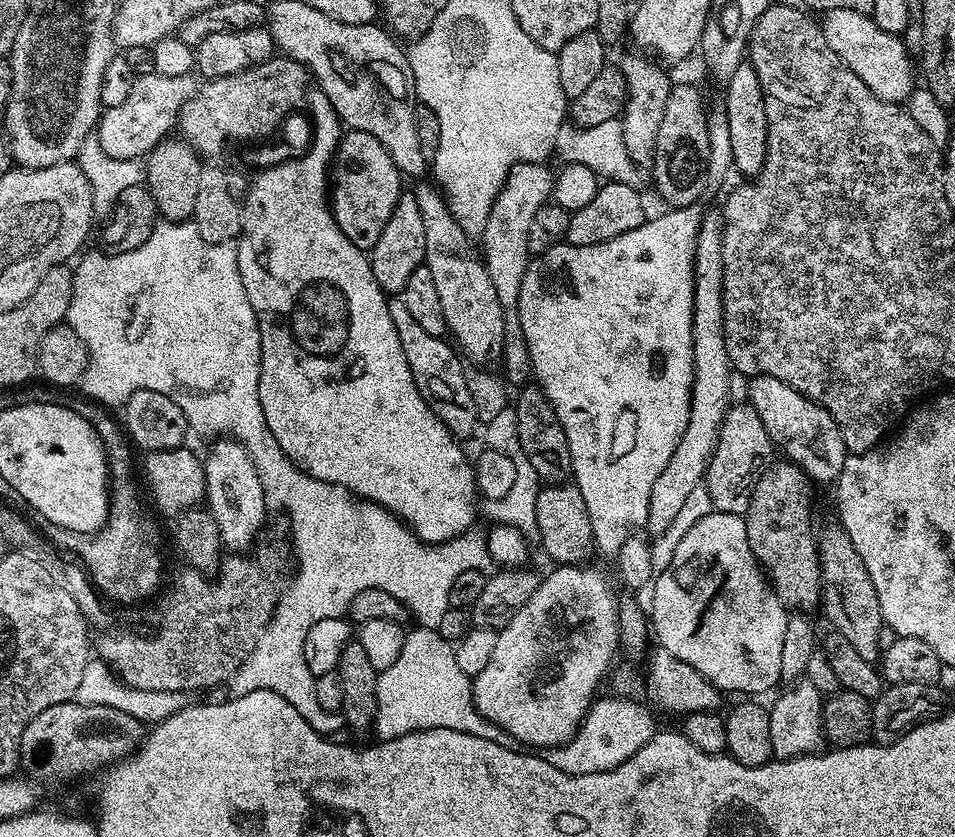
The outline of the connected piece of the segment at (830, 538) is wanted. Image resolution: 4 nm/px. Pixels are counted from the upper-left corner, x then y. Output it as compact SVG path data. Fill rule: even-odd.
M832 522L829 528L819 529L818 551L822 612L828 615L834 631L842 634L842 638L862 654L862 658L879 661L882 651L878 646L878 632L885 623L878 606L878 590L874 590L874 582L870 582L870 574L854 542L850 542L850 534L838 522Z

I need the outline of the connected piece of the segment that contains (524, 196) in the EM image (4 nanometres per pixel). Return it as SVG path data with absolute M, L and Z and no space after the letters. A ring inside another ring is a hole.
M518 163L511 168L504 184L495 198L487 216L486 226L480 235L480 252L487 273L497 291L498 302L504 307L503 314L503 354L501 365L504 364L505 381L514 388L523 387L531 379L532 363L529 348L526 346L522 331L521 319L518 316L518 298L521 294L522 278L528 269L532 253L527 245L531 219L535 211L551 199L555 175L545 163ZM514 385L514 386L513 386Z

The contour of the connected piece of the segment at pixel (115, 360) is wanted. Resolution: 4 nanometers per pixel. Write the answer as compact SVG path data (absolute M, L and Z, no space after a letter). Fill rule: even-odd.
M161 219L152 227L150 238L146 238L146 242L142 242L142 246L138 246L129 252L112 252L111 254L107 251L104 252L92 252L89 256L81 255L79 257L79 260L81 259L80 265L75 265L72 274L72 297L70 298L70 310L66 317L66 323L88 347L88 365L84 371L84 377L81 378L78 385L79 391L84 391L90 399L97 400L100 404L116 404L116 406L124 405L130 398L130 394L134 394L137 390L154 390L158 394L166 394L166 398L170 398L170 402L174 402L178 405L178 410L182 410L182 414L186 414L186 422L195 435L197 432L200 436L238 440L240 445L248 451L254 462L254 470L258 470L258 478L262 482L262 490L269 509L281 508L288 515L286 523L290 529L290 543L294 553L294 575L281 591L280 600L276 603L272 620L266 626L266 630L262 630L258 642L254 642L254 650L250 650L246 662L242 662L239 670L232 675L230 681L230 689L232 688L232 690L230 692L232 696L241 696L242 694L250 694L254 690L270 690L274 694L286 698L286 702L290 702L290 706L294 706L294 710L298 710L298 714L302 714L302 718L306 718L306 722L310 722L310 726L314 726L316 732L336 734L336 731L342 728L341 717L335 712L327 712L322 710L322 706L318 706L316 677L306 666L304 643L306 642L306 634L310 634L310 626L314 626L314 622L322 622L322 618L344 616L348 611L350 602L354 602L354 597L360 591L373 588L374 590L386 590L386 594L394 594L394 598L398 598L398 602L404 604L414 620L416 616L415 623L419 627L439 629L442 614L446 614L446 610L450 607L448 595L450 594L450 586L454 586L454 578L458 578L458 574L463 574L465 570L488 570L493 567L494 561L488 555L487 539L483 535L479 536L476 530L469 530L463 536L455 536L453 540L447 540L445 544L430 544L420 540L412 533L411 528L396 513L388 511L385 505L361 500L353 496L347 488L330 482L322 482L318 478L306 474L288 457L282 450L282 446L278 446L278 438L274 438L274 434L270 434L270 426L266 426L266 414L262 414L262 402L258 398L258 378L262 370L262 342L256 321L256 311L254 306L250 306L250 298L246 298L246 286L242 286L242 274L238 270L238 254L236 253L235 243L211 244L202 238L202 234L198 234L195 223Z

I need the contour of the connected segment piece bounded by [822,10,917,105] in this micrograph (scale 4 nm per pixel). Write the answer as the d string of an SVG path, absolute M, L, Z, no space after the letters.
M858 10L825 12L822 27L826 42L830 42L830 50L834 50L841 62L854 70L854 74L858 74L858 78L862 78L862 82L866 82L866 86L870 86L878 98L898 105L907 101L917 80L912 73L913 57L900 36L882 30L882 26L878 26L869 13Z

